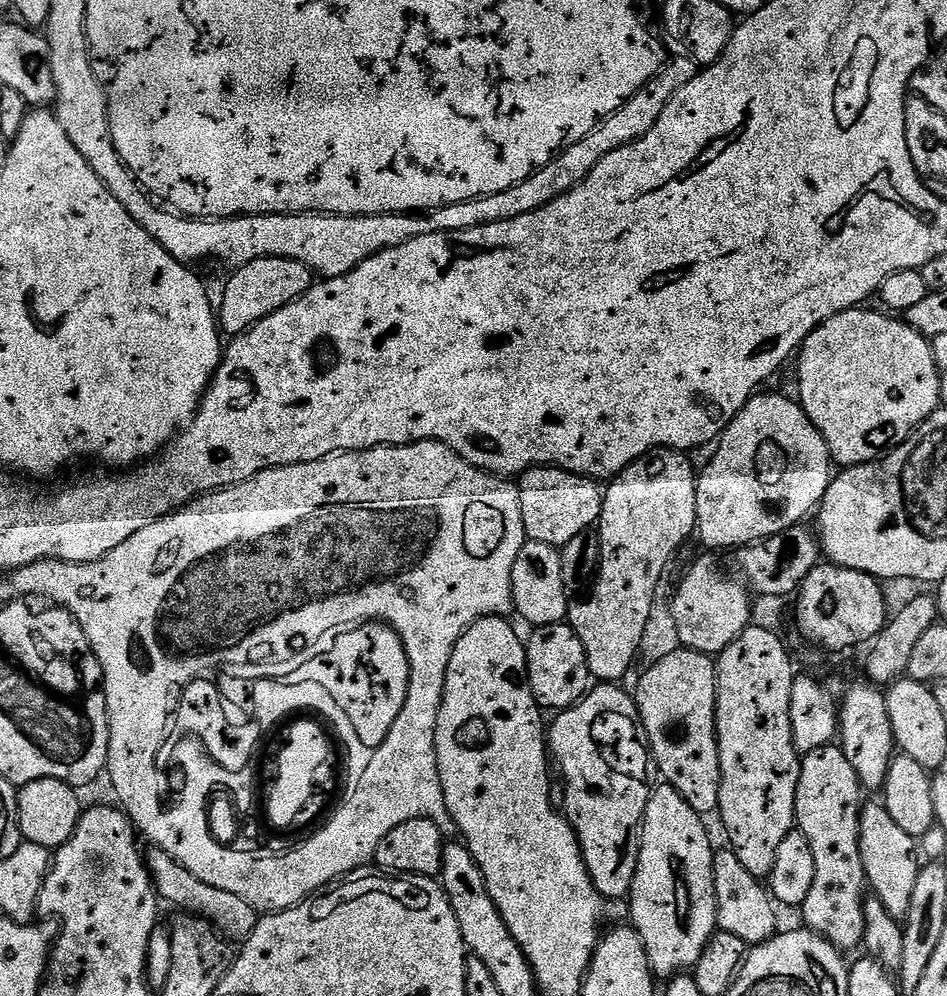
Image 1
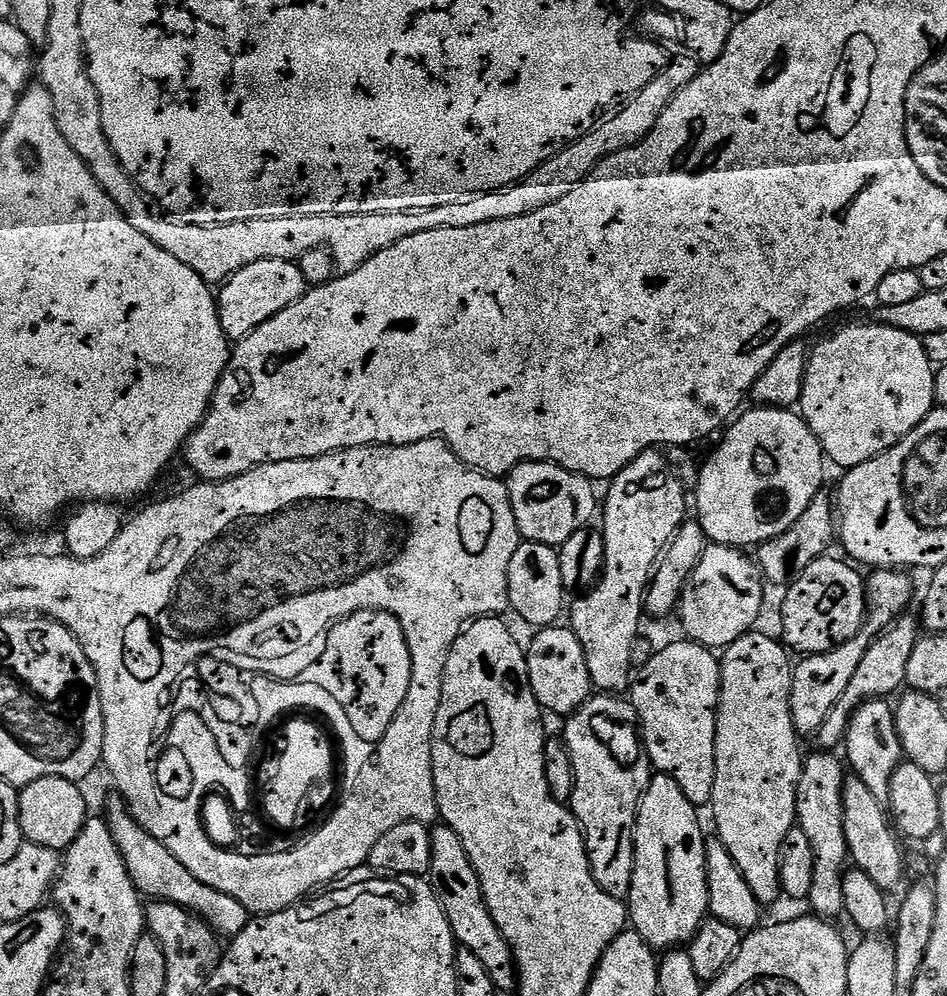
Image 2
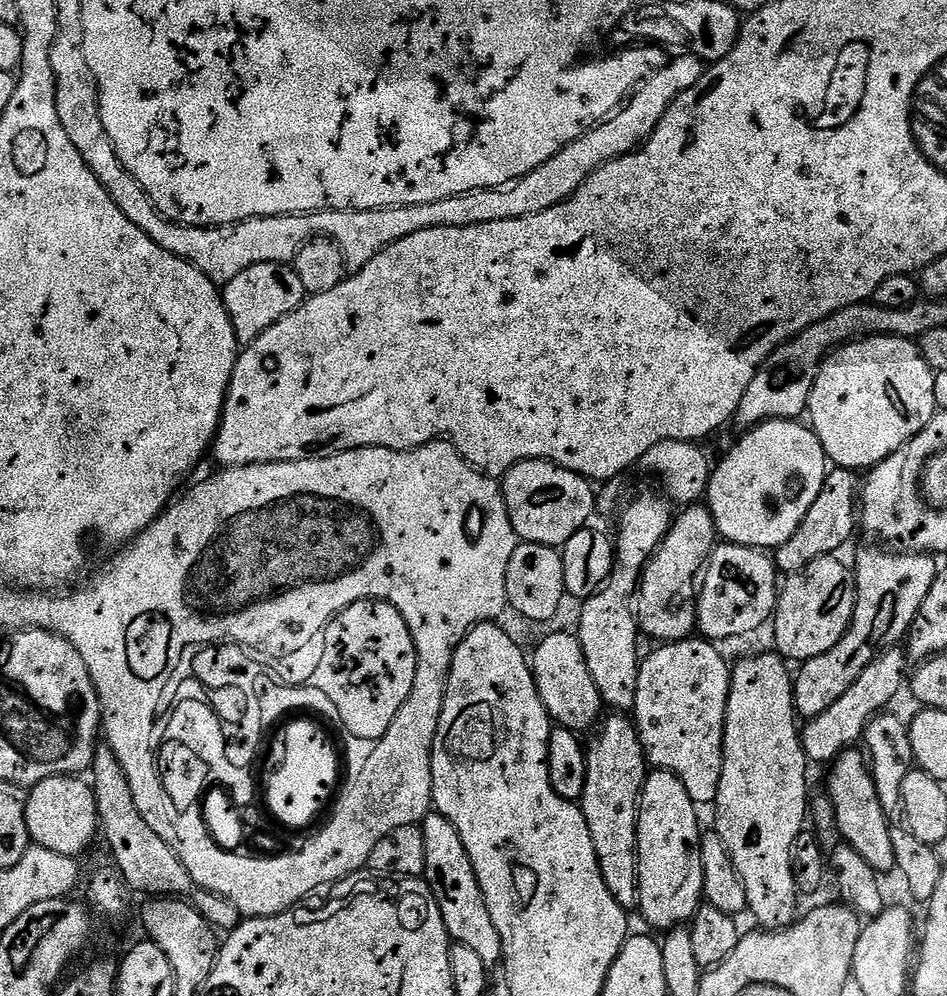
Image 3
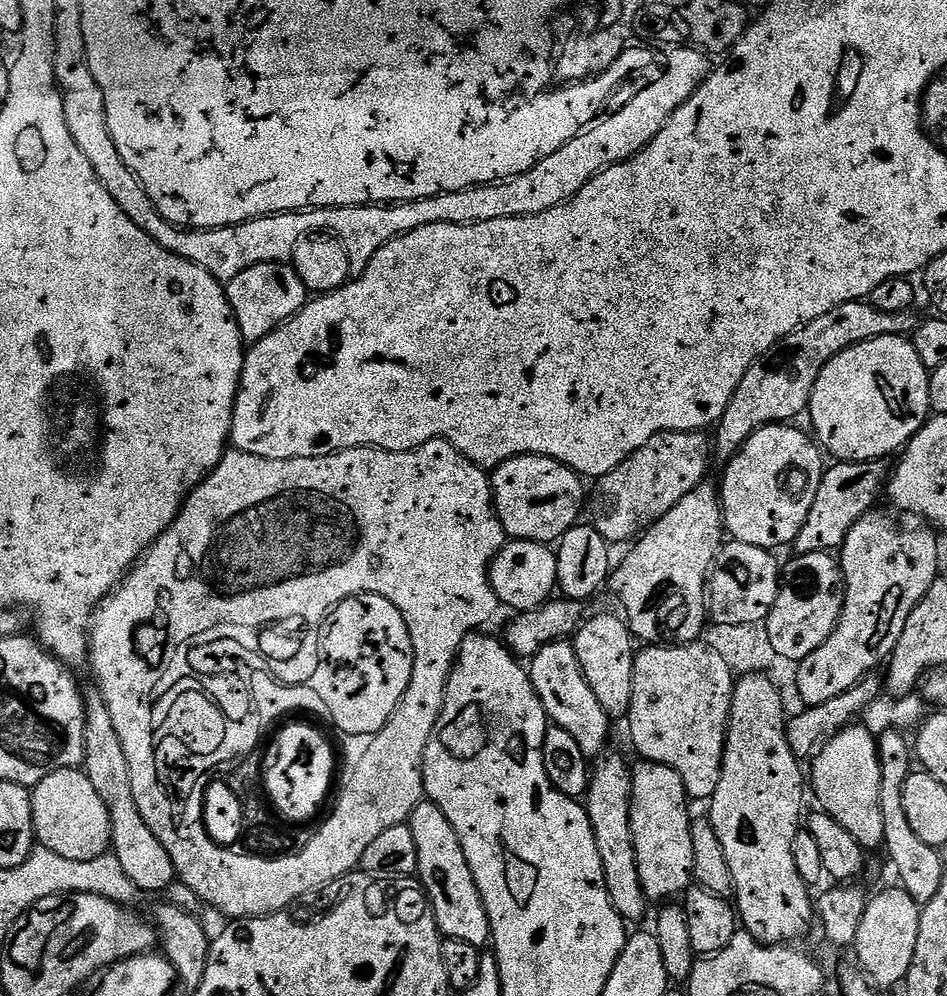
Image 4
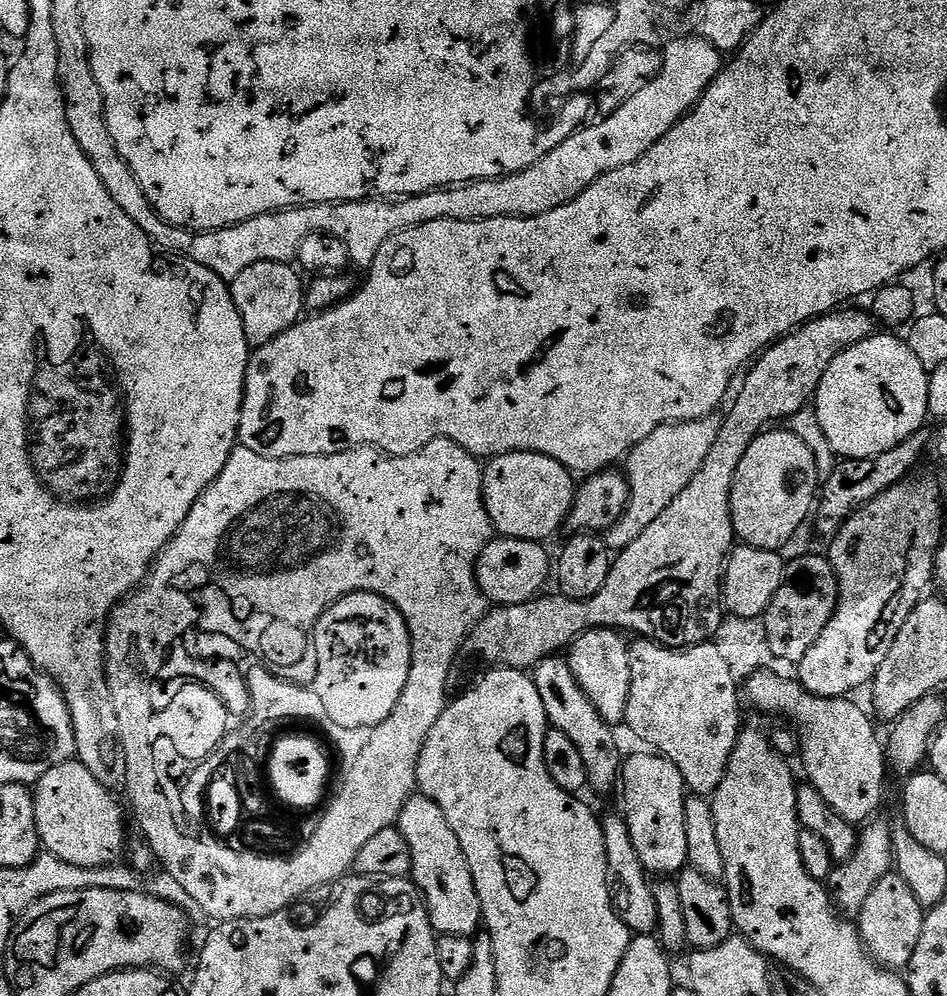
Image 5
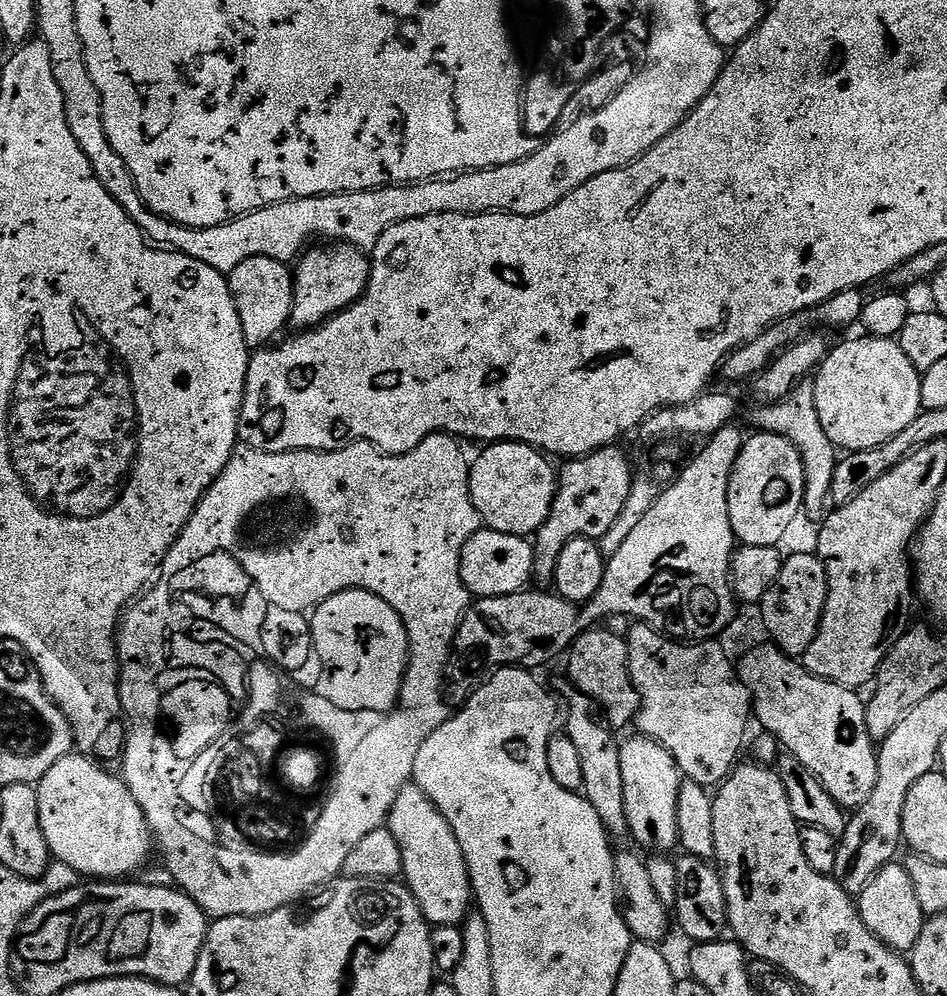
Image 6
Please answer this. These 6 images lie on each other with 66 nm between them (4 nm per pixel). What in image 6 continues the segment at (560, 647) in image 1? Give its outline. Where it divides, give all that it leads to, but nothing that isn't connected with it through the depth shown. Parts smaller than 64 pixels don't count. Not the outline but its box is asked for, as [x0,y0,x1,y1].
[563,694,628,841]

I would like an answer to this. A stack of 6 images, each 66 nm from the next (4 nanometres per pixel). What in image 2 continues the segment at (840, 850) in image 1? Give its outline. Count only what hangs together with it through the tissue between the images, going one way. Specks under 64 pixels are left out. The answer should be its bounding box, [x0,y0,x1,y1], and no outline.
[796,750,850,922]

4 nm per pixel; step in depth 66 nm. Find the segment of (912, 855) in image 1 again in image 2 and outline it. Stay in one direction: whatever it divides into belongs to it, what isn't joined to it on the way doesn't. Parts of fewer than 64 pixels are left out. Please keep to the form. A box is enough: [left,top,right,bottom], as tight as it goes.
[844,778,904,894]

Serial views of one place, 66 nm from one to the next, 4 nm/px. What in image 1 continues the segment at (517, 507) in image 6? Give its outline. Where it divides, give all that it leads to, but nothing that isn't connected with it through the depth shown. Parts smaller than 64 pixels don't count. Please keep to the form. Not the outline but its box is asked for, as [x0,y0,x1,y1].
[518,466,604,549]

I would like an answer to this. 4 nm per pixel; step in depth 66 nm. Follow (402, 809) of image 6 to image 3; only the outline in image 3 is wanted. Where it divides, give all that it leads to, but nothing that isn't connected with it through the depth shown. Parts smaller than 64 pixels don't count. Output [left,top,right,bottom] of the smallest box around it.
[422,810,504,970]

